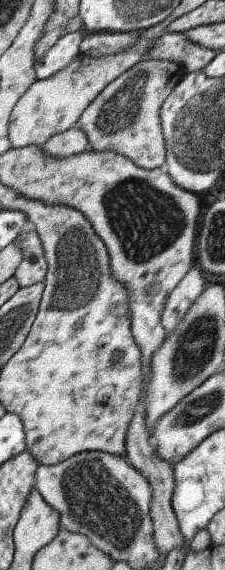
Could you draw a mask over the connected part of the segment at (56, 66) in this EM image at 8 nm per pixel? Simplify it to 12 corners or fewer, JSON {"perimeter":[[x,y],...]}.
{"perimeter":[[81,30],[64,34],[34,61],[36,80],[62,71],[80,55]]}

